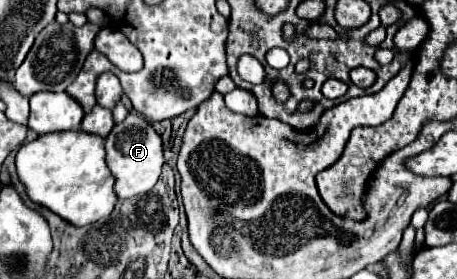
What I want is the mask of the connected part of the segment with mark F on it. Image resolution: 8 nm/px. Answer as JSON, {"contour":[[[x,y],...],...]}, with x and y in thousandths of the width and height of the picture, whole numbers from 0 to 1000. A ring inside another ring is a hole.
{"contour":[[[293,394],[271,423],[271,437],[254,444],[245,473],[232,487],[232,588],[254,638],[249,681],[258,710],[289,710],[315,695],[337,674],[350,638],[359,595],[359,523],[354,495],[341,480],[333,444],[315,423],[293,409]]]}

